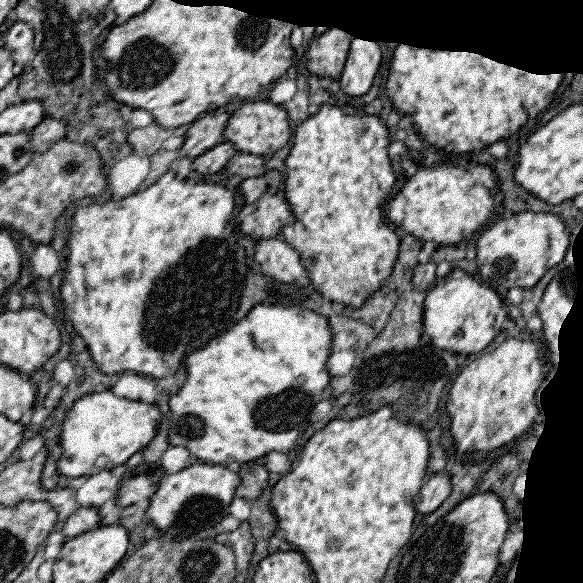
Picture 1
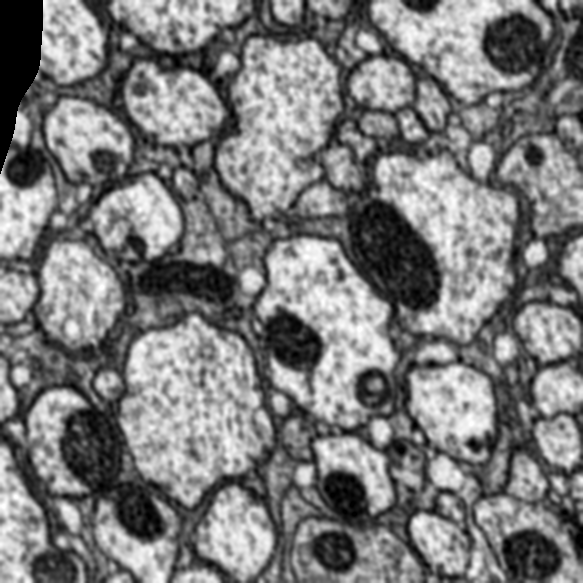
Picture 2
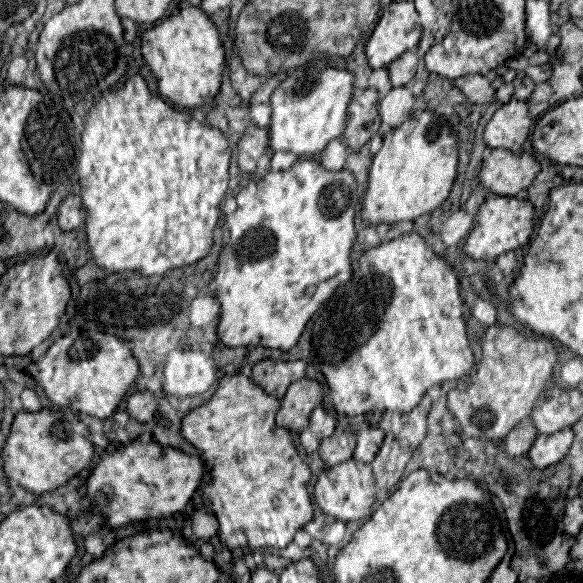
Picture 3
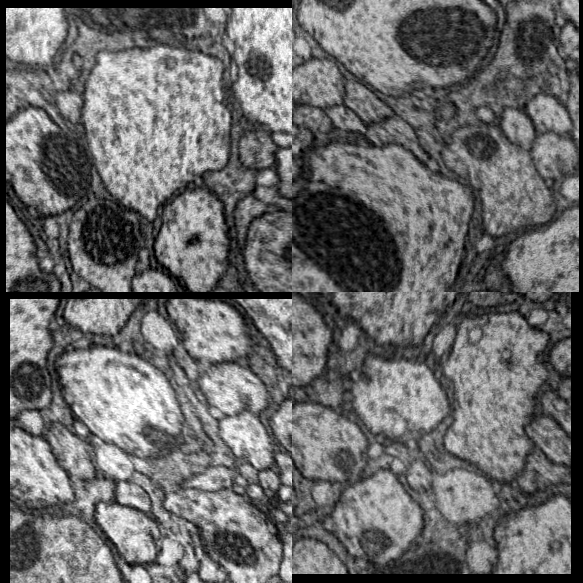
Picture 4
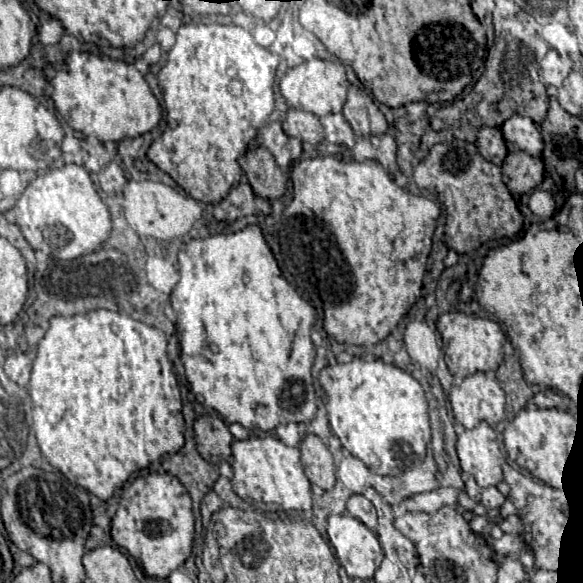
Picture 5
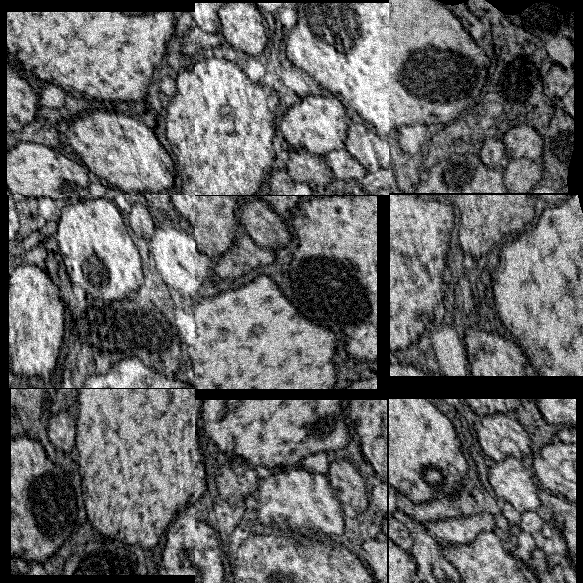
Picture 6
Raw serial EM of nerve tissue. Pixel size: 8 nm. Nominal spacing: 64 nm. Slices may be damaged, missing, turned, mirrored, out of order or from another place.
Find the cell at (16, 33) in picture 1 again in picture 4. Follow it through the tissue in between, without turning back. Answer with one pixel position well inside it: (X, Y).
(574, 41)

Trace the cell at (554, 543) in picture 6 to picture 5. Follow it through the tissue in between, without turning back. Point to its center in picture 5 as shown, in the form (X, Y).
(513, 525)

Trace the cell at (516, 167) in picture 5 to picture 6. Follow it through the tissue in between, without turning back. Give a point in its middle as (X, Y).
(522, 176)

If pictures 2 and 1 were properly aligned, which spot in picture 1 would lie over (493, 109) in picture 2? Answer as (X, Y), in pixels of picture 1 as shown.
(138, 127)

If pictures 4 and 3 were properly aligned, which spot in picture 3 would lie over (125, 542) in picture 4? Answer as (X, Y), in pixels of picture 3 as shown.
(390, 24)

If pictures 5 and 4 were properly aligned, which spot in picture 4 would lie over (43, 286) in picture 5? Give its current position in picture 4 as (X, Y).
(80, 21)

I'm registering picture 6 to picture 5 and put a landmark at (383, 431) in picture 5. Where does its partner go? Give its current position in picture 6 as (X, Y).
(411, 456)

